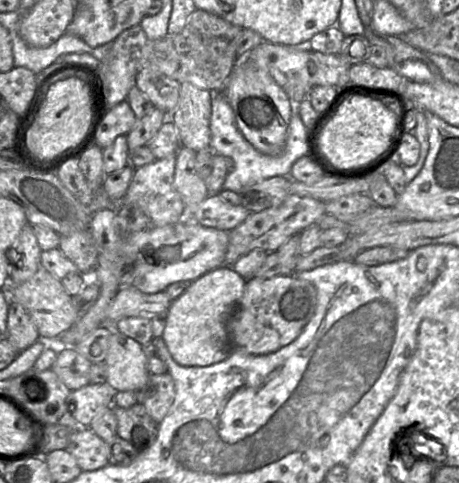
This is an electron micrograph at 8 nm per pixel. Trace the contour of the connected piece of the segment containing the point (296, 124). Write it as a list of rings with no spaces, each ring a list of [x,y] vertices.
[[[212,92],[210,148],[215,153],[232,158],[234,161],[234,170],[227,174],[222,190],[230,190],[239,194],[243,188],[265,179],[276,176],[289,177],[293,164],[303,157],[306,152],[305,136],[308,129],[306,129],[297,113],[298,107],[298,103],[292,102],[292,116],[287,129],[285,150],[282,155],[274,157],[261,153],[245,139],[237,126],[233,109],[226,99],[224,92]]]

